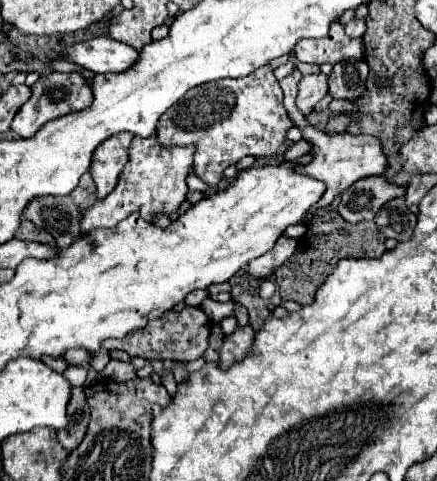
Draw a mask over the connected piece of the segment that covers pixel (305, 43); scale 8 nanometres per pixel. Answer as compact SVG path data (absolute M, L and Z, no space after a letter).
M338 21L334 27L330 27L328 35L322 39L300 39L298 47L294 47L294 55L302 63L338 63L346 57L350 59L362 59L362 39L350 39L344 33L344 25Z

